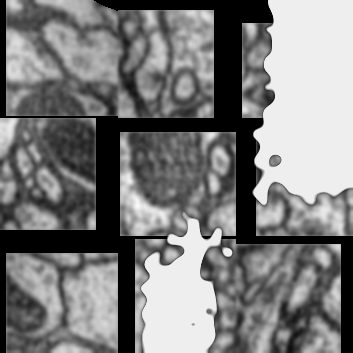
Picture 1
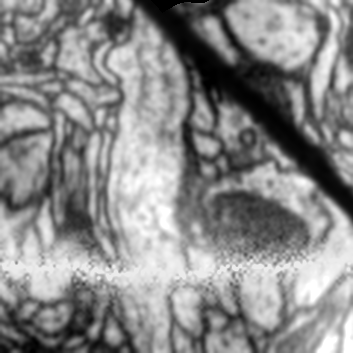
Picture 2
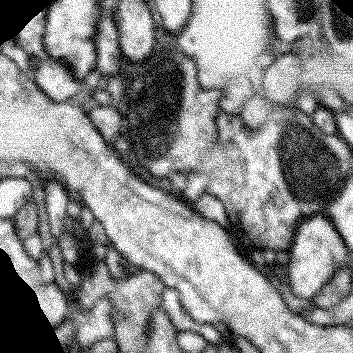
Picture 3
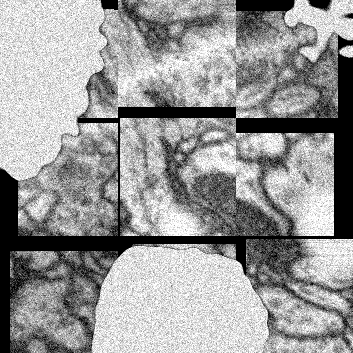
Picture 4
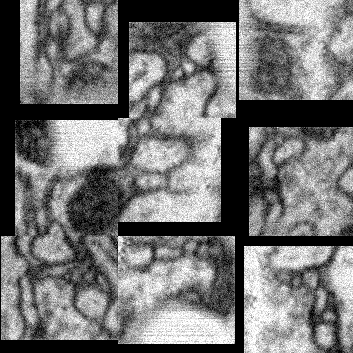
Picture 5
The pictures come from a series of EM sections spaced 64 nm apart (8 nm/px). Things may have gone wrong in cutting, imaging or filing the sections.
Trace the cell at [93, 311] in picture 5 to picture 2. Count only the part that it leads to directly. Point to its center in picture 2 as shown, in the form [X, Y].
[53, 320]

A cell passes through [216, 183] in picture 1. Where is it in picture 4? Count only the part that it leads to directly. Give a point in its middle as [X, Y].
[287, 75]

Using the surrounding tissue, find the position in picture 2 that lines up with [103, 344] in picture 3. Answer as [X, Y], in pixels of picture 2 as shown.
[46, 94]

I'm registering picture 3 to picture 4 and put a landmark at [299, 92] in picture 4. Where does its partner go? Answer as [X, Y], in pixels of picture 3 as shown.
[287, 82]

